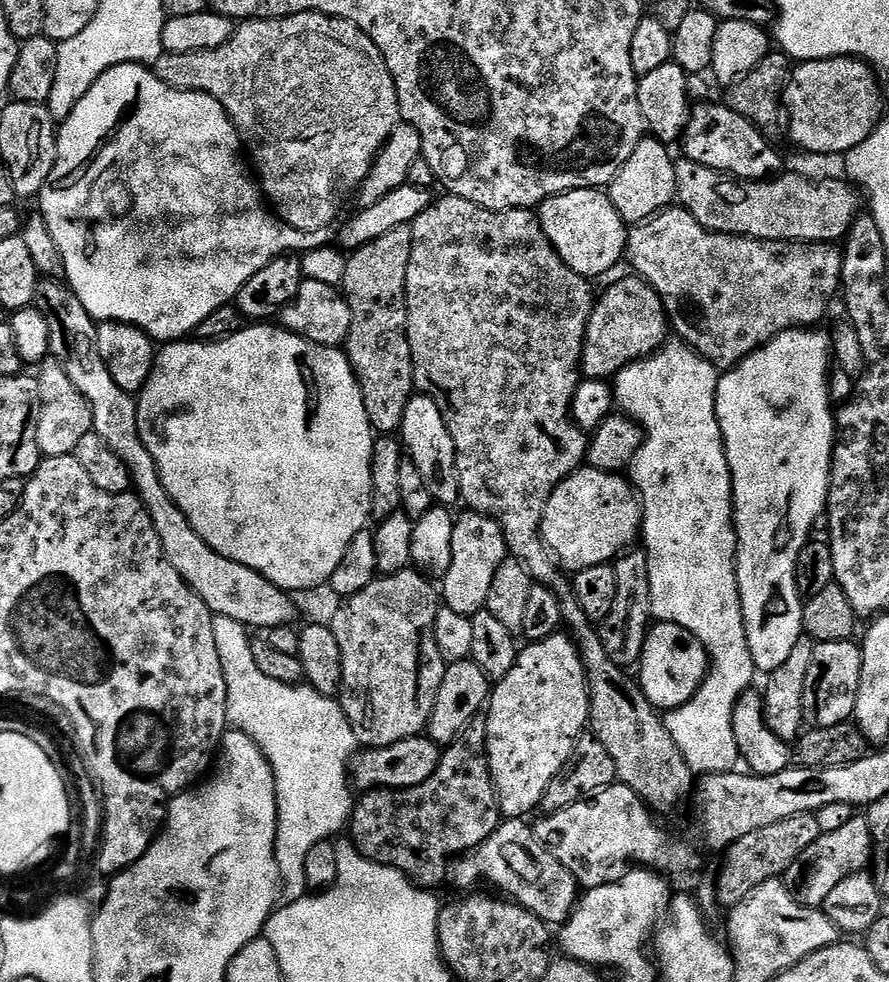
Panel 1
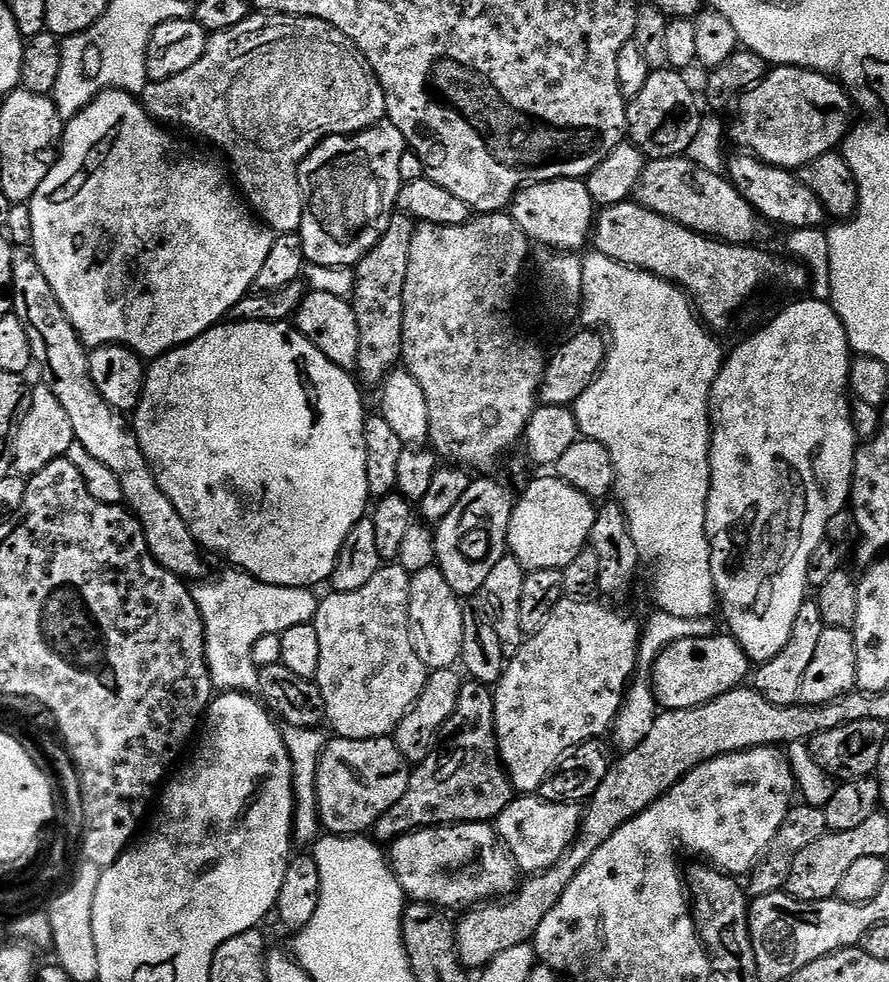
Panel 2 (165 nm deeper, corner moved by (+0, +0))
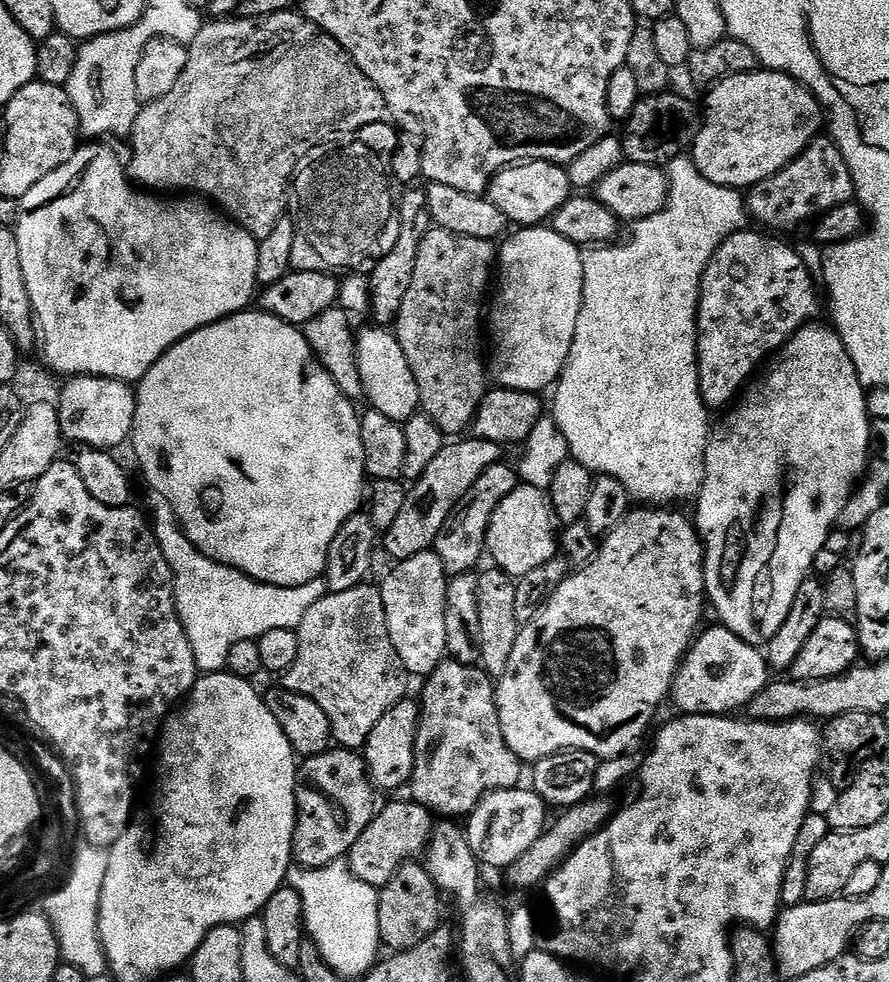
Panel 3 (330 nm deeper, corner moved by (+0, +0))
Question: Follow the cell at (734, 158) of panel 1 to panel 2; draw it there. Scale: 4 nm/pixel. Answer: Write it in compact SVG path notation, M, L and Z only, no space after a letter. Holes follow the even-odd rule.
M739 153L727 161L726 172L730 182L735 189L742 194L744 201L764 217L769 224L793 230L800 228L818 228L825 227L824 219L827 218L828 212L825 201L810 190L799 178L795 171L787 168L775 168L772 164L766 164L756 156L749 153ZM729 172L729 173L728 173Z

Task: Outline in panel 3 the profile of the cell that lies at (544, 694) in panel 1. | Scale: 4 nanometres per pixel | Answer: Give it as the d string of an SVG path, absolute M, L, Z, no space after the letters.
M636 506L629 511L628 515L622 518L622 522L618 522L618 526L611 529L603 537L602 543L599 545L596 556L584 568L577 568L562 582L562 586L558 586L558 590L554 590L552 597L546 602L544 609L534 617L528 624L523 625L518 634L518 642L514 642L514 654L510 654L510 666L506 666L506 674L502 674L498 678L496 684L496 705L498 706L498 718L502 726L502 738L506 742L506 746L510 746L510 750L514 750L514 754L522 762L535 762L553 756L559 752L589 752L603 760L615 760L617 756L631 753L636 747L635 744L643 738L648 732L648 727L652 724L652 719L656 716L656 711L663 706L671 697L672 684L676 680L676 671L680 669L680 663L684 661L684 656L692 647L698 633L701 631L702 623L700 619L704 616L704 608L706 612L706 593L704 590L704 541L700 539L700 533L696 530L693 517L691 515L683 516L680 512L672 512L676 510L669 510L664 506Z

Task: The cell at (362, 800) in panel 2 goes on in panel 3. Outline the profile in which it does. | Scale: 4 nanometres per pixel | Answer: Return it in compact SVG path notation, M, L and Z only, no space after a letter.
M339 746L317 756L309 756L299 765L296 774L296 829L292 839L292 854L299 867L321 868L333 864L336 860L344 860L348 852L362 838L362 830L370 826L377 814L378 789L368 774L368 765L359 751Z

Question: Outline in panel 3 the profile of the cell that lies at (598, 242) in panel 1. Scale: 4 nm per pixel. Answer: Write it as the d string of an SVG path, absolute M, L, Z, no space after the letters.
M529 160L497 172L488 185L486 198L498 206L498 210L502 210L505 221L512 223L513 220L516 226L540 226L551 221L552 215L567 202L573 192L567 171L561 165L545 160Z

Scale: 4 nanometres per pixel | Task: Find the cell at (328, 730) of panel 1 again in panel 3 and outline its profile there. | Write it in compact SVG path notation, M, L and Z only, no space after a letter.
M149 491L147 495L148 504L153 508L152 516L150 512L150 524L155 531L158 546L172 571L172 593L176 599L176 613L186 630L186 638L190 638L190 650L194 650L194 662L201 673L225 671L228 667L230 646L238 642L257 641L262 634L266 634L266 630L299 628L306 610L310 610L314 602L325 596L326 587L323 579L311 580L293 588L279 588L273 584L264 584L260 580L250 578L245 572L239 572L230 566L206 558L206 554L199 552L184 535L184 530L174 510L166 502L166 498L162 498L162 494L154 491Z

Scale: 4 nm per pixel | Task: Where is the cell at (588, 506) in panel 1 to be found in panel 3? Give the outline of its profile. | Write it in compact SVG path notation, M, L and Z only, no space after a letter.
M520 482L513 492L502 498L488 523L486 552L490 560L492 556L495 567L513 578L530 574L537 566L546 566L546 562L557 559L558 524L544 488Z

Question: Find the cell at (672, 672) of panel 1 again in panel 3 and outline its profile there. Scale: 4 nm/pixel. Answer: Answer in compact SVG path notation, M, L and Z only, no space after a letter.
M705 627L697 635L692 647L684 656L684 661L680 663L680 669L676 671L670 700L680 707L681 713L693 716L722 716L735 713L732 712L735 708L743 709L770 682L770 669L763 651L757 645L748 644L742 638L738 638L729 628L715 627Z

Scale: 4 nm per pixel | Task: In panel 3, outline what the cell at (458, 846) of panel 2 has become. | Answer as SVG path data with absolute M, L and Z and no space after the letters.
M415 802L408 804L388 804L377 811L376 816L362 830L362 838L354 842L354 846L347 854L348 869L372 888L385 888L394 878L396 870L403 864L415 861L425 855L429 840L432 839L434 827L433 813Z

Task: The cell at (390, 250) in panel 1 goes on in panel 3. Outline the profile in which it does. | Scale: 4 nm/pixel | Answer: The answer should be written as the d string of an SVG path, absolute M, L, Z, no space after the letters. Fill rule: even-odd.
M408 190L404 197L398 200L398 223L396 228L396 241L392 249L373 266L368 276L369 298L371 300L371 315L376 315L375 323L388 326L396 319L402 310L402 298L406 298L406 290L410 290L410 278L414 278L414 262L418 258L418 246L422 238L433 227L430 210L426 202L426 191ZM400 220L400 225L399 224Z

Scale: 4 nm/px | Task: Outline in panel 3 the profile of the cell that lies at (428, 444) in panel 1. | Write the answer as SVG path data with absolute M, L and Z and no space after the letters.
M384 326L371 327L361 327L356 337L358 374L362 374L364 400L372 403L369 404L371 411L386 414L386 418L403 424L421 411L418 382L414 382L414 370L410 370L410 362L406 362L406 354L402 354L395 331Z

